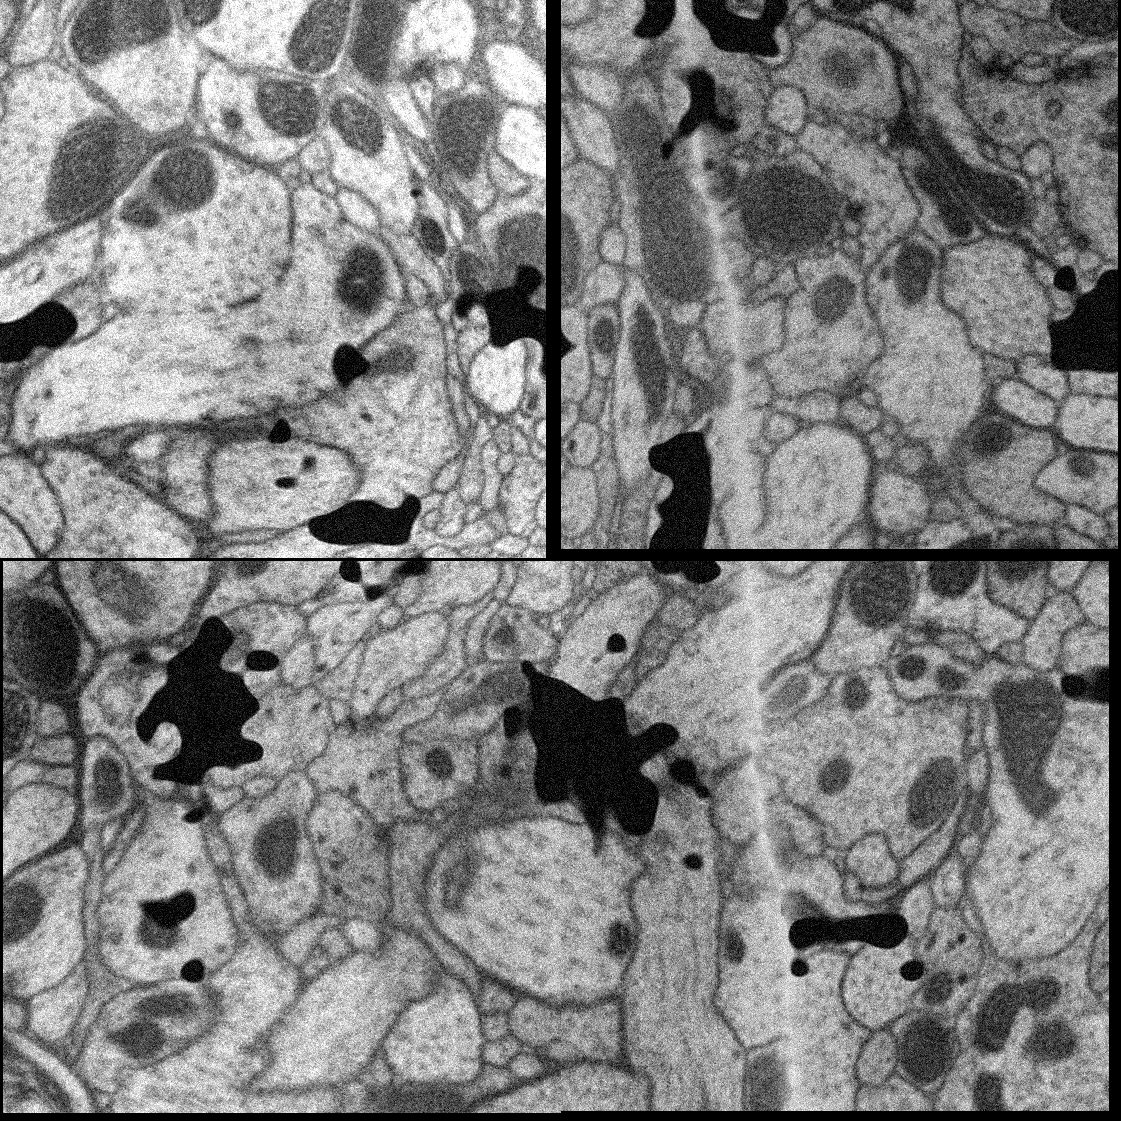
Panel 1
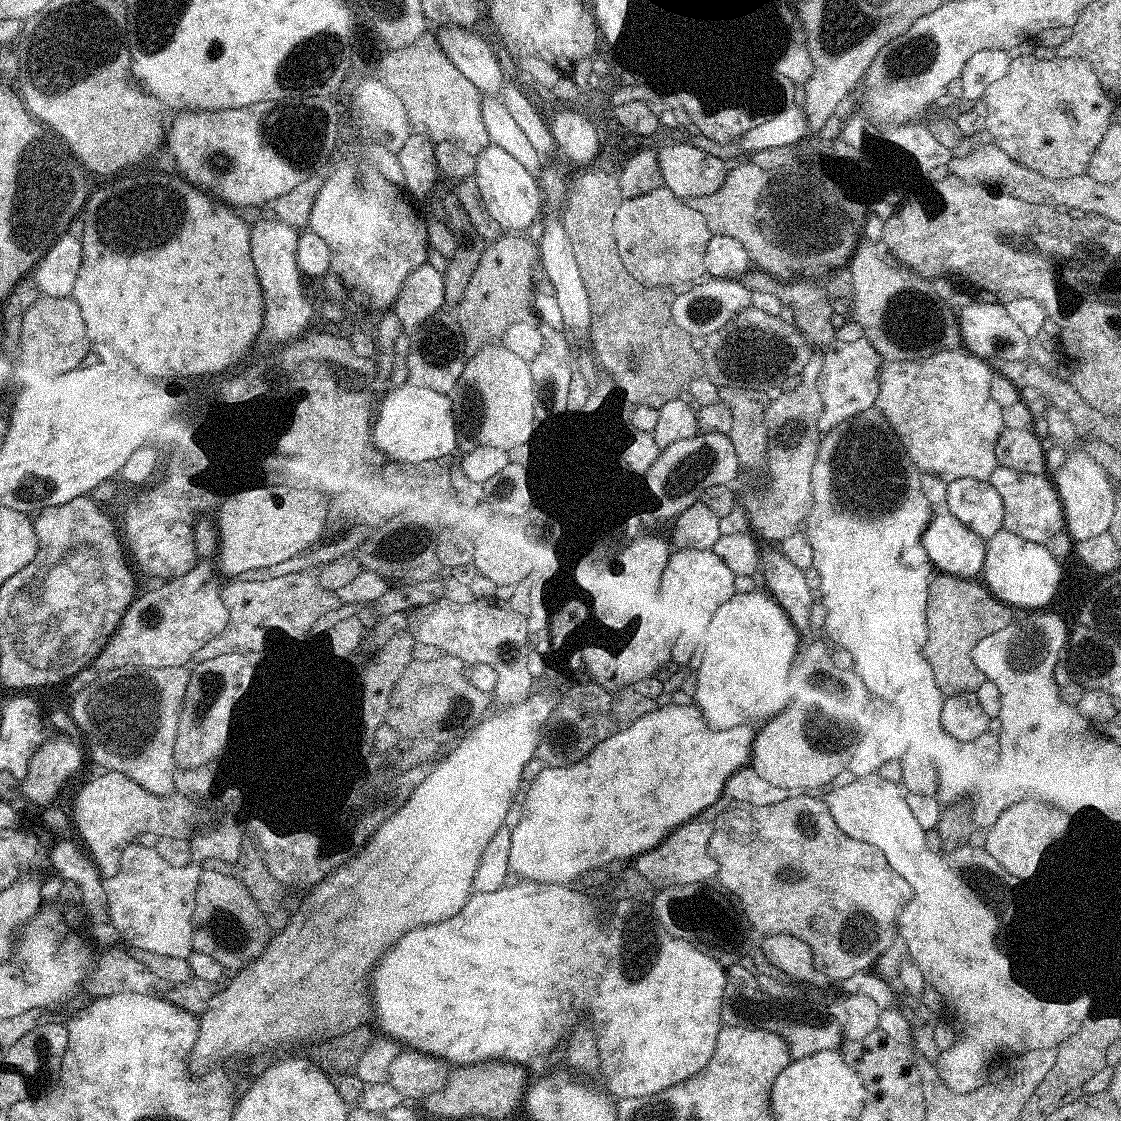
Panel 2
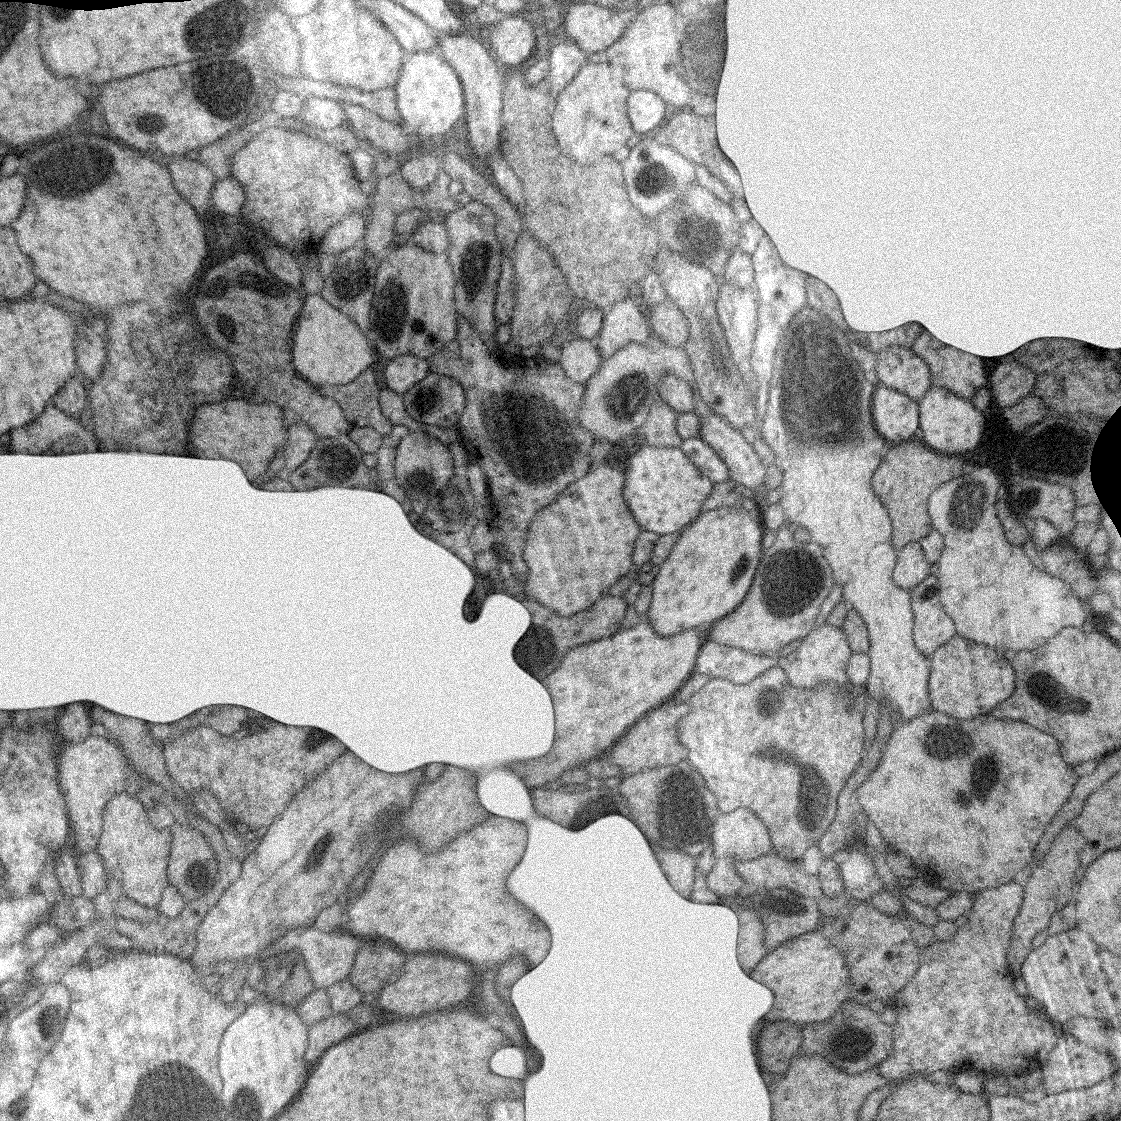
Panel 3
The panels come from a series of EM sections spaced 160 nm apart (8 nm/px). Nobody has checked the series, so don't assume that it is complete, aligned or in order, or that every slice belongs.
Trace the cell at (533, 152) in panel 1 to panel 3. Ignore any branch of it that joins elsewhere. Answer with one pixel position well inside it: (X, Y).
(430, 98)

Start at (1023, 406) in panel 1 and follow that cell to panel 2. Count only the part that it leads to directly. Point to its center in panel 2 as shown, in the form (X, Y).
(953, 548)

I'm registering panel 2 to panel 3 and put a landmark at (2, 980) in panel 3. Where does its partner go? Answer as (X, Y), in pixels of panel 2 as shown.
(4, 1011)

